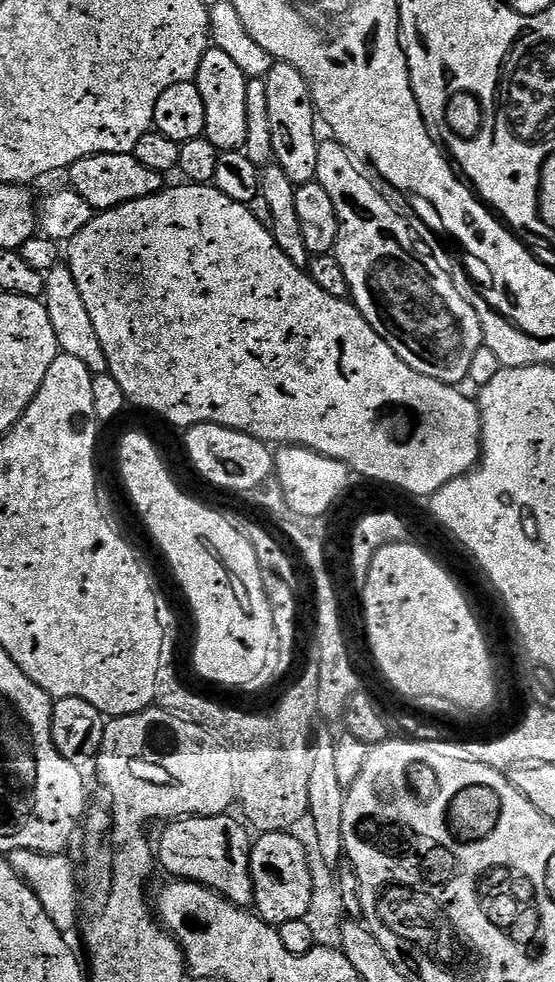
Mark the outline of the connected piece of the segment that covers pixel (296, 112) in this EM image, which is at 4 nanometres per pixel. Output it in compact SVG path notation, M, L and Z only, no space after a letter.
M276 62L263 79L266 82L266 99L270 109L270 134L275 163L286 170L286 178L298 186L315 181L320 149L318 139L316 140L318 113L306 78L302 78L294 66Z

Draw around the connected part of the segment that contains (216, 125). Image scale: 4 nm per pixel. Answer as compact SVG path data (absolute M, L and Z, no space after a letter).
M214 46L209 47L199 63L194 81L206 106L206 126L203 136L221 152L243 149L246 142L246 86L248 77L233 59Z

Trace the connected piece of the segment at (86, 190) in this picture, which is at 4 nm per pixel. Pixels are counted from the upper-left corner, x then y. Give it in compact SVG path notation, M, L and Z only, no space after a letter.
M103 152L97 156L87 156L78 162L74 162L67 169L66 176L70 183L71 191L76 192L97 213L106 212L110 208L117 208L126 202L134 202L138 198L153 196L163 192L166 187L165 173L158 170L149 170L142 166L134 154L110 154Z

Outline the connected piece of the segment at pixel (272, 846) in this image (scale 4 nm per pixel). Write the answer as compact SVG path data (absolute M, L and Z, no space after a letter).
M266 832L255 837L252 846L252 881L256 890L255 911L273 926L305 919L311 906L314 886L309 849L287 832Z

